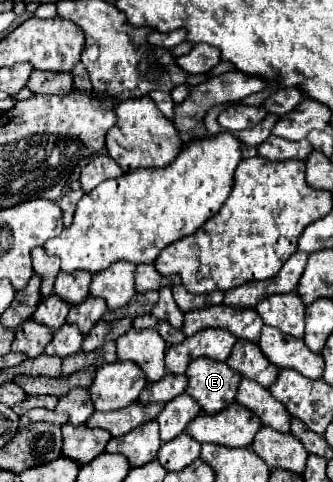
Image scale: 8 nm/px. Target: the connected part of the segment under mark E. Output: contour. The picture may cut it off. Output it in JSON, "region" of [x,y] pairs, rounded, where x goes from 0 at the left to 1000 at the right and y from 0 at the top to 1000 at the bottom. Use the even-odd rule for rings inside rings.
{"region":[[[625,743],[577,747],[577,755],[565,755],[559,780],[559,817],[571,817],[619,859],[661,855],[667,846],[697,838],[727,788],[727,780],[709,776],[679,751]]]}

